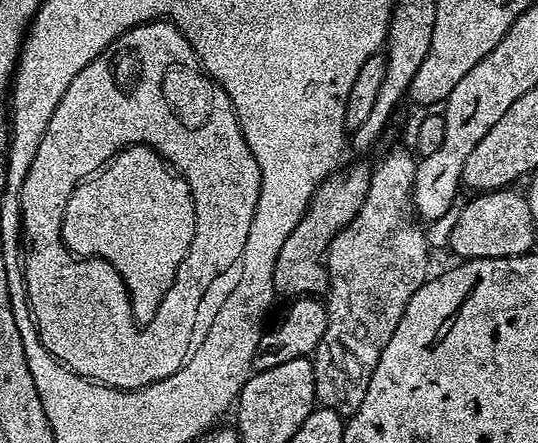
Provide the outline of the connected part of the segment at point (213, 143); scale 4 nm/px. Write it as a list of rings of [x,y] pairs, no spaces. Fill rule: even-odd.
[[[157,17],[151,23],[141,23],[138,27],[132,27],[130,31],[125,31],[110,47],[103,49],[103,53],[99,53],[99,57],[95,57],[95,61],[91,61],[91,65],[87,65],[87,69],[83,69],[79,73],[79,77],[75,77],[75,81],[71,81],[71,85],[67,85],[67,93],[63,93],[59,105],[55,105],[55,113],[51,113],[51,121],[47,121],[47,129],[43,133],[43,141],[39,141],[39,145],[35,149],[35,157],[31,161],[31,169],[27,169],[27,177],[23,177],[23,189],[21,190],[21,237],[23,240],[25,284],[27,285],[29,308],[39,333],[39,341],[43,341],[47,353],[54,355],[61,364],[69,367],[76,375],[82,375],[84,379],[92,379],[94,383],[101,383],[104,387],[114,387],[120,391],[134,391],[140,387],[146,387],[171,377],[171,373],[175,373],[184,365],[195,346],[195,340],[199,335],[199,327],[197,331],[197,318],[201,315],[201,302],[204,301],[205,294],[220,279],[227,278],[226,280],[232,281],[236,279],[241,271],[243,245],[247,245],[247,233],[251,233],[251,217],[255,217],[255,205],[259,201],[260,184],[261,174],[259,173],[259,165],[255,165],[255,157],[243,137],[241,126],[237,120],[237,114],[227,97],[227,93],[216,81],[209,78],[202,71],[195,49],[191,49],[187,37],[183,37],[183,33],[177,27],[177,24]],[[136,143],[142,143],[143,146],[151,148],[152,151],[158,151],[165,158],[165,162],[185,178],[187,185],[191,189],[191,197],[195,205],[195,237],[191,241],[187,257],[183,257],[180,272],[175,277],[171,289],[167,289],[165,299],[161,302],[159,313],[155,313],[155,318],[146,327],[138,327],[137,323],[133,320],[129,294],[123,285],[123,281],[117,276],[116,269],[102,259],[83,259],[72,255],[63,241],[63,233],[61,232],[63,229],[63,209],[67,209],[67,197],[71,197],[71,193],[82,181],[91,175],[96,175],[114,155],[117,155],[125,147],[135,146]]]

